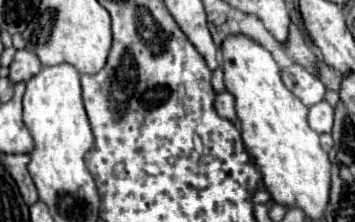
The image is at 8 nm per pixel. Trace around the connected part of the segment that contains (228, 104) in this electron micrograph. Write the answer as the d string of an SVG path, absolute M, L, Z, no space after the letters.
M223 91L215 97L215 111L223 117L229 119L231 123L237 123L237 113L235 113L235 99L231 93Z

